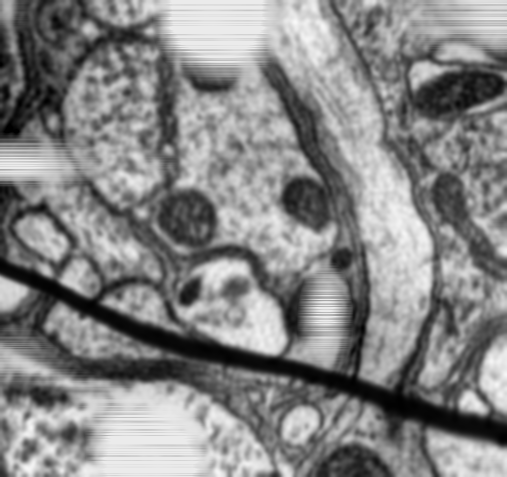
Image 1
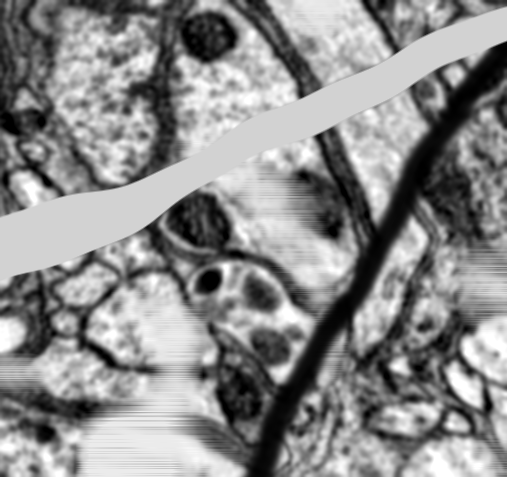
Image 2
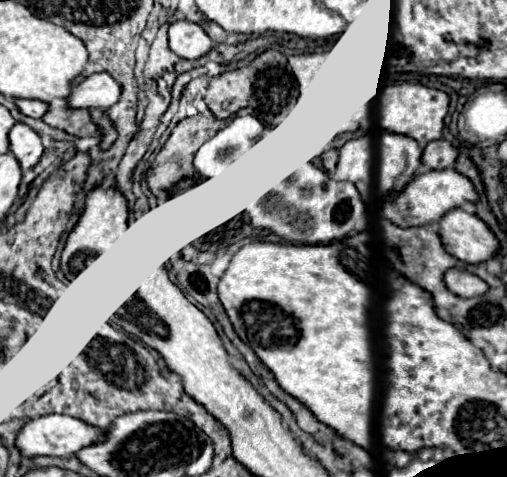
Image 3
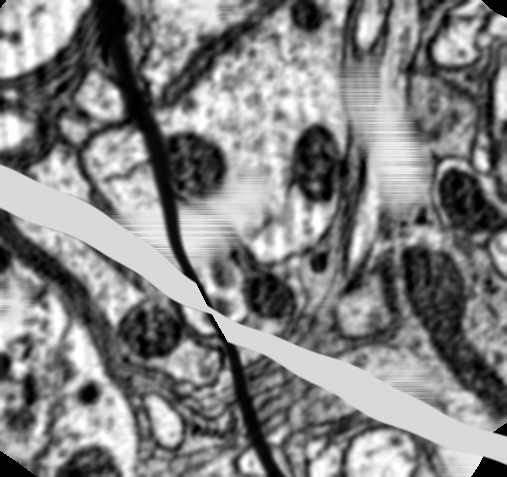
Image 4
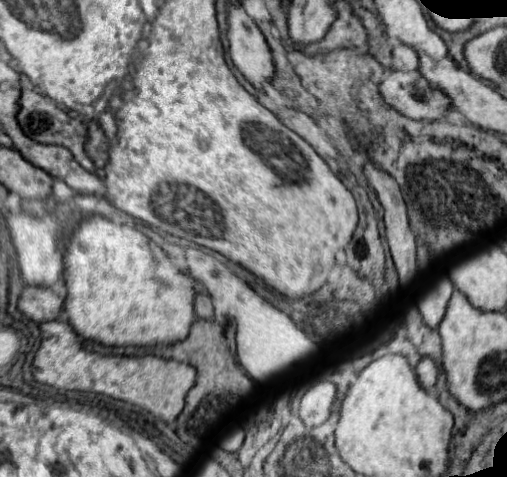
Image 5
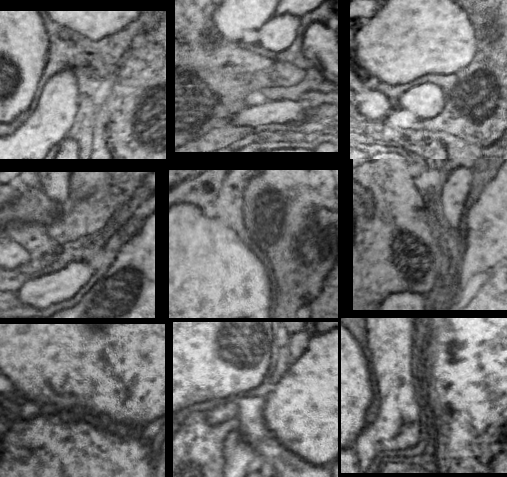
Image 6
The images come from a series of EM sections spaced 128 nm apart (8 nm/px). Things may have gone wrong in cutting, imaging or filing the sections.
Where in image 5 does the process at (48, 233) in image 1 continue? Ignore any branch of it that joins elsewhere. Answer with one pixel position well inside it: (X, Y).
(12, 168)

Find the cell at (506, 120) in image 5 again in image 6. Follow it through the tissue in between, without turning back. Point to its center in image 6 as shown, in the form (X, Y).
(54, 115)

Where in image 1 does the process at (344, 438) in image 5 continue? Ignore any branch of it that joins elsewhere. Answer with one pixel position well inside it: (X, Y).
(484, 465)

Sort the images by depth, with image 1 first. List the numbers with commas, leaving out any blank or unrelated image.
1, 2, 3, 4, 5, 6

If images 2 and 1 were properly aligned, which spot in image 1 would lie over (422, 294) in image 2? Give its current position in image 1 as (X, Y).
(436, 300)

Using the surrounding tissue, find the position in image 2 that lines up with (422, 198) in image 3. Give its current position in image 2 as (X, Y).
(88, 279)

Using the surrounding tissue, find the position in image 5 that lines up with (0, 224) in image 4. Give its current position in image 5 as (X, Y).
(30, 390)

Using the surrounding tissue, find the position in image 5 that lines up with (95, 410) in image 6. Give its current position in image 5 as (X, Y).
(128, 63)

